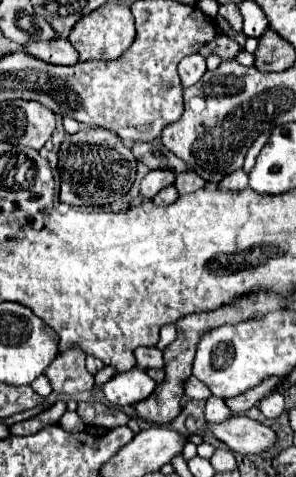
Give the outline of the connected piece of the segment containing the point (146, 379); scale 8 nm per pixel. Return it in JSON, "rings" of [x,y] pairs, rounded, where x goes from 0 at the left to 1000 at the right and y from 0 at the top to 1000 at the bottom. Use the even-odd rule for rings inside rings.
{"rings":[[[446,771],[432,780],[392,784],[345,809],[351,830],[392,851],[446,851],[500,834],[520,813],[527,801],[473,771]]]}

